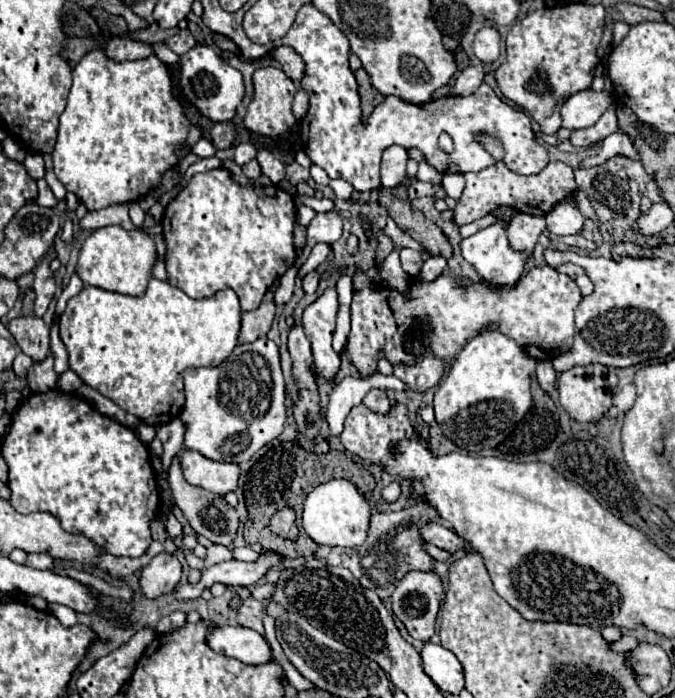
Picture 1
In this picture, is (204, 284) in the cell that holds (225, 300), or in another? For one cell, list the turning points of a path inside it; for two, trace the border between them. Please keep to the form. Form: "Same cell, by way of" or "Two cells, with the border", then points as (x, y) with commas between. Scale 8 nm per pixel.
Two cells, with the border (167, 280), (171, 285), (182, 289), (189, 297), (198, 300), (212, 297), (217, 291), (222, 291), (223, 289), (233, 289), (239, 296), (242, 312)

